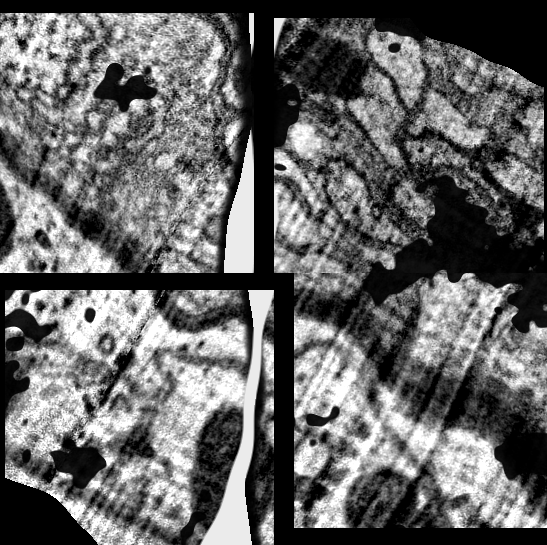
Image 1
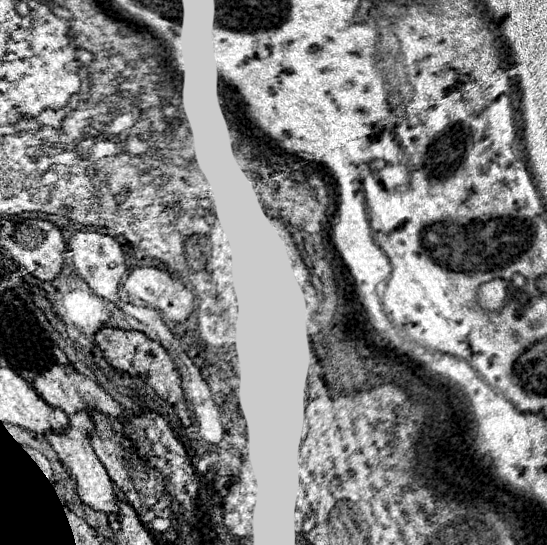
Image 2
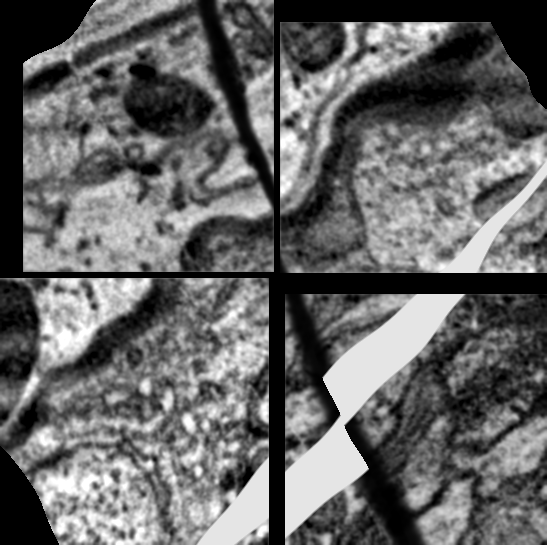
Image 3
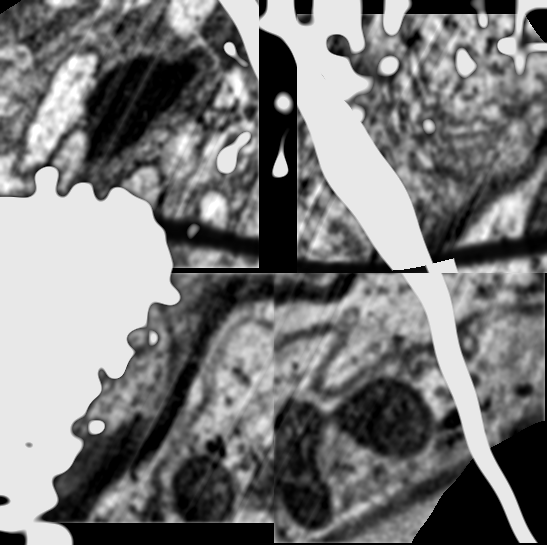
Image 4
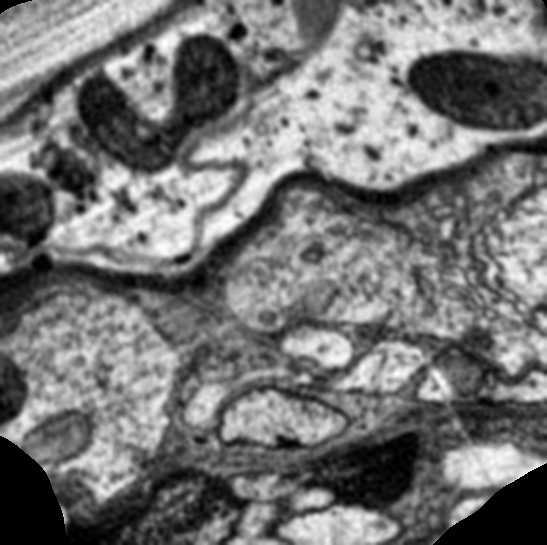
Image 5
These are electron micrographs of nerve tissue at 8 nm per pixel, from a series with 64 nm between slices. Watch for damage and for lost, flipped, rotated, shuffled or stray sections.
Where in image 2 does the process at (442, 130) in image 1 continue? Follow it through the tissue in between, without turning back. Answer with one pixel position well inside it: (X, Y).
(94, 487)

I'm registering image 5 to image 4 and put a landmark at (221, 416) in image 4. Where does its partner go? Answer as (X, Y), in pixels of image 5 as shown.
(94, 229)

